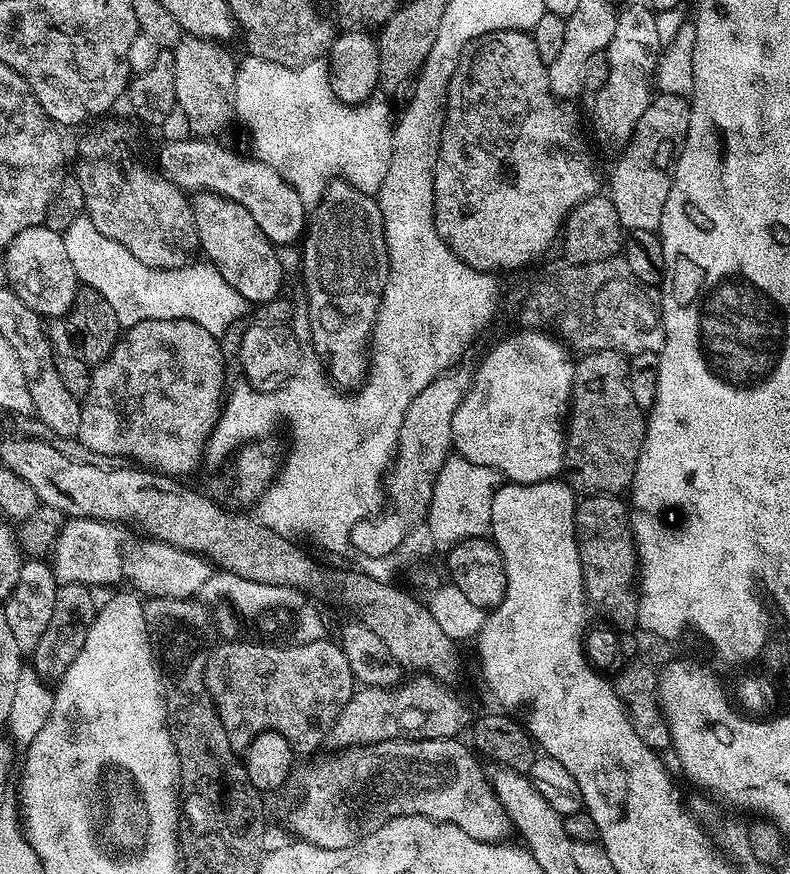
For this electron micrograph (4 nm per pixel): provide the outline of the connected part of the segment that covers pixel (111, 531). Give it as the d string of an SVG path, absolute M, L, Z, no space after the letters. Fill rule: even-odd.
M65 519L64 528L51 549L50 565L60 584L116 584L124 576L122 543L115 527L103 520Z

